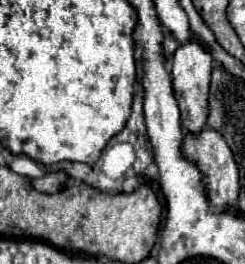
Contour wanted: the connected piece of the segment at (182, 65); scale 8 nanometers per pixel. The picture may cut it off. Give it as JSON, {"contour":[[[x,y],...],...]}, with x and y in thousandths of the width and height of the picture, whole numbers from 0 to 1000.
{"contour":[[[800,163],[735,170],[702,223],[702,330],[710,367],[735,405],[735,458],[767,504],[816,504],[849,458],[857,398],[849,398],[849,330],[857,330],[857,269],[865,269],[865,216]]]}

